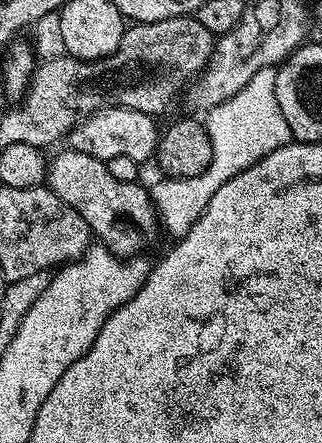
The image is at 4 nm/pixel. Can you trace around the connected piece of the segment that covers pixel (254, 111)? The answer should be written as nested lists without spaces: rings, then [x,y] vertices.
[[[275,68],[257,70],[233,98],[221,102],[206,113],[205,123],[209,142],[213,142],[213,158],[209,166],[201,174],[193,178],[159,178],[155,185],[150,185],[151,203],[157,209],[158,219],[163,220],[163,228],[171,238],[184,236],[201,218],[205,206],[209,206],[209,198],[229,182],[237,174],[249,170],[261,158],[273,154],[281,146],[291,140],[289,122],[285,122],[285,114],[281,114],[281,106],[277,102],[277,71]]]

